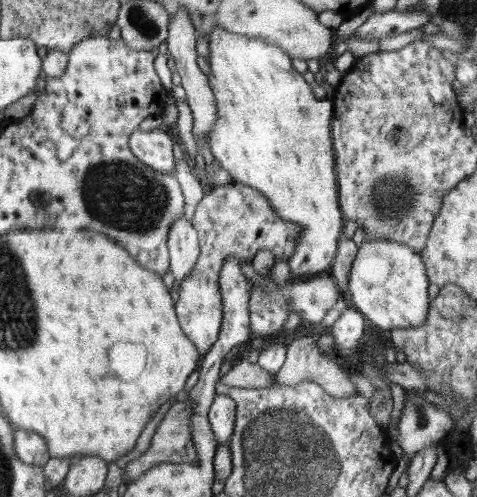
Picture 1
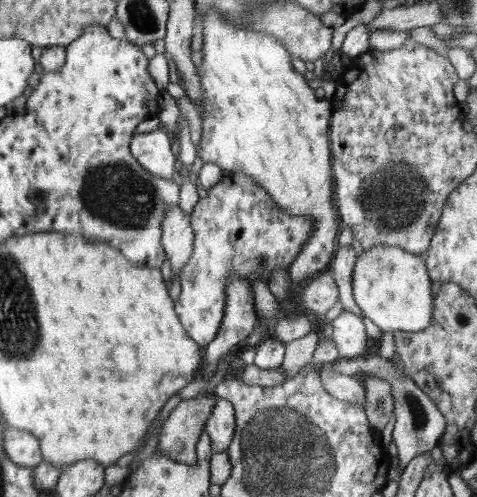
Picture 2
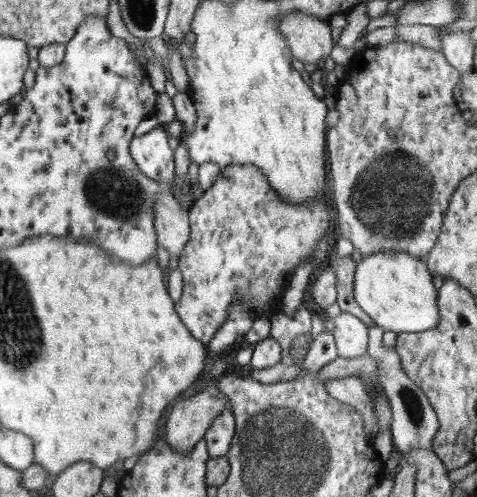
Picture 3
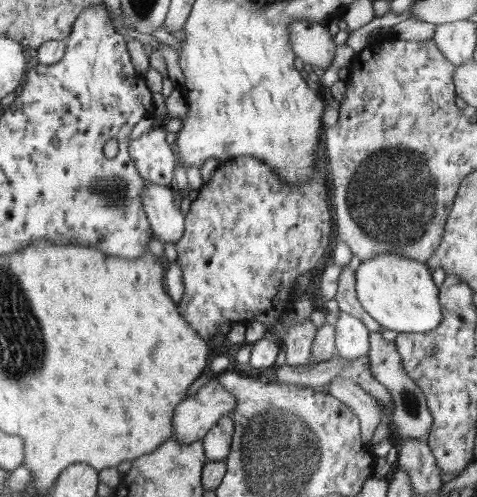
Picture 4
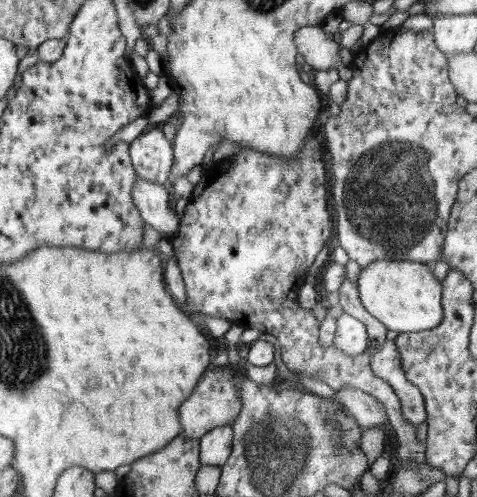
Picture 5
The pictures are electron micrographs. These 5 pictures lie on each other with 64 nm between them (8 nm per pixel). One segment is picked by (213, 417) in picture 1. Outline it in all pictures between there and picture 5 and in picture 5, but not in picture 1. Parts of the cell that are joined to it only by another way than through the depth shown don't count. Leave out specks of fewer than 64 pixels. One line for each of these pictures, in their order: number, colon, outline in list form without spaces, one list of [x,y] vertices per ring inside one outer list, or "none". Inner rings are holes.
2: [[[217,400],[213,414],[207,418],[205,432],[209,436],[213,454],[221,454],[231,446],[235,434],[235,412],[229,402]]]
3: [[[225,410],[225,414],[221,414],[213,420],[213,424],[207,428],[205,438],[203,438],[207,442],[205,446],[207,446],[209,460],[211,458],[221,458],[229,452],[233,434],[235,434],[235,420],[233,420],[231,412]]]
4: [[[225,418],[221,422],[217,422],[201,440],[203,442],[203,454],[205,454],[205,462],[225,462],[231,450],[231,442],[233,442],[233,422],[231,418]]]
5: [[[221,426],[199,438],[199,464],[221,468],[225,466],[233,446],[233,428]]]

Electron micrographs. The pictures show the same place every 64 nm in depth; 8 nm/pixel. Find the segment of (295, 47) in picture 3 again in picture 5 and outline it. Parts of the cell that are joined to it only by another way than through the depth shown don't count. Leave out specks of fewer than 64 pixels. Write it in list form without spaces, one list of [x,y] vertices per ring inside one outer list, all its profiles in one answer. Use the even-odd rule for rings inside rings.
[[[307,26],[295,32],[297,52],[305,58],[313,72],[319,70],[341,70],[339,44],[335,38],[329,38],[321,26]]]

